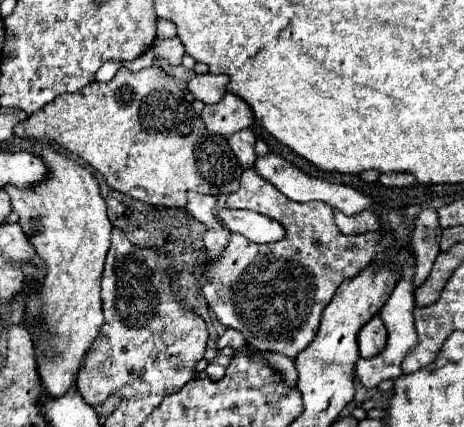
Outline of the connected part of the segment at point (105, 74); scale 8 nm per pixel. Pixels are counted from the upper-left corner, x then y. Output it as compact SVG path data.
M107 61L107 63L97 71L95 81L109 81L109 79L117 73L117 69L119 69L121 65L123 65L123 63L119 63L119 61Z

